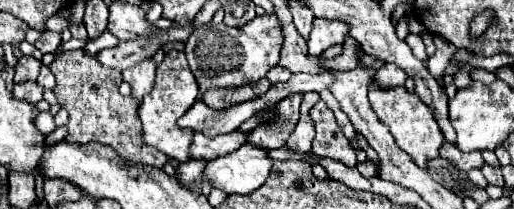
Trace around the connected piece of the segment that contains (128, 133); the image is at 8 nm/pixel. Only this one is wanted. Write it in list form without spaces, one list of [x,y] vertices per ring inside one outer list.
[[[71,50],[59,54],[51,64],[51,72],[57,78],[57,86],[53,88],[59,106],[69,112],[67,122],[67,136],[69,142],[101,142],[111,146],[123,160],[129,164],[143,164],[143,166],[157,166],[163,168],[167,164],[167,156],[143,142],[141,136],[141,120],[137,116],[139,102],[131,96],[119,94],[121,74],[103,68],[95,56],[83,50]]]

